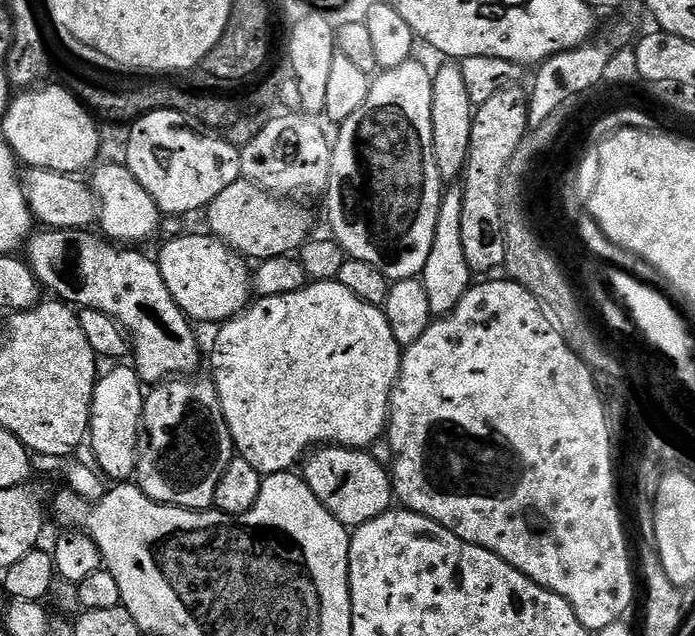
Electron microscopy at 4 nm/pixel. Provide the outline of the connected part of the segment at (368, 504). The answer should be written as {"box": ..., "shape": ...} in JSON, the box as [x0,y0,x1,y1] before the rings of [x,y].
{"box":[302,446,394,530],"shape":[[[320,446],[303,461],[305,464],[302,475],[310,490],[314,490],[314,498],[318,498],[318,502],[322,502],[322,506],[326,506],[326,510],[330,510],[330,514],[334,514],[334,518],[338,518],[338,522],[342,522],[349,530],[361,528],[366,522],[389,511],[394,504],[394,489],[389,469],[385,465],[383,468],[370,453],[371,451],[359,448]]]}

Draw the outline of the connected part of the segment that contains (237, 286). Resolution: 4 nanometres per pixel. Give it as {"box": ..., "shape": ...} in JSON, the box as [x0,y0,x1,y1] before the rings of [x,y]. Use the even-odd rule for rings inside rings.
{"box":[158,234,254,326],"shape":[[[211,234],[176,236],[166,241],[160,248],[158,263],[166,290],[170,290],[176,305],[193,322],[205,320],[216,326],[239,316],[250,303],[254,289],[249,261]]]}

